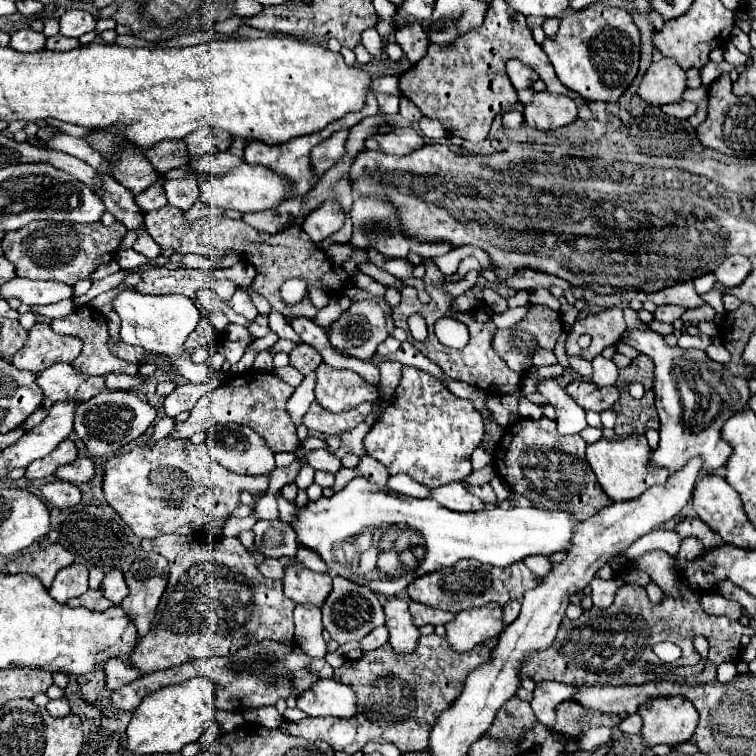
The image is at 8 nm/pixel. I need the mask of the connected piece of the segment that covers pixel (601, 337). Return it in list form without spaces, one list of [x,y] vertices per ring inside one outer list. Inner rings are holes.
[[[609,308],[609,310],[601,310],[597,314],[589,314],[573,324],[571,334],[565,342],[565,350],[567,350],[567,354],[575,354],[585,360],[593,360],[607,346],[617,344],[621,340],[621,336],[625,334],[625,330],[627,330],[627,324],[623,320],[621,308]],[[581,334],[591,336],[591,346],[585,350],[581,350],[577,346],[577,338]]]

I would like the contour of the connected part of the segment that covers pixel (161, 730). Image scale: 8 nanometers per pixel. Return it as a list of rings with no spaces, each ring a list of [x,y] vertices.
[[[191,678],[177,686],[161,688],[149,694],[133,712],[127,726],[127,748],[135,754],[163,754],[181,752],[183,746],[197,742],[199,734],[215,724],[213,686],[205,678]]]

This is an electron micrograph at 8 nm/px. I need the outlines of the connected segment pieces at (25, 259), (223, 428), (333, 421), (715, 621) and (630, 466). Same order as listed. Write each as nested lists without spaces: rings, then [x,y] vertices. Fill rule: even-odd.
[[[41,220],[31,222],[19,230],[7,232],[1,246],[3,256],[7,260],[13,260],[17,276],[37,280],[59,280],[73,286],[79,280],[89,278],[101,264],[113,260],[125,234],[127,228],[121,222],[115,222],[111,228],[107,228],[101,222],[75,224],[75,222]]]
[[[219,424],[207,432],[207,446],[213,456],[235,474],[265,476],[275,470],[273,452],[249,426]]]
[[[313,402],[307,414],[303,416],[303,424],[307,426],[307,430],[317,430],[321,434],[341,434],[357,428],[357,424],[361,424],[367,418],[371,408],[373,404],[359,404],[353,410],[333,414],[333,412],[325,412],[321,404]]]
[[[683,582],[677,584],[681,590],[681,600],[665,598],[661,604],[653,606],[645,594],[645,588],[639,584],[623,584],[617,590],[617,596],[609,608],[585,610],[581,618],[561,622],[555,642],[529,658],[521,668],[521,678],[533,678],[535,682],[555,680],[563,684],[601,684],[601,686],[633,686],[645,684],[661,674],[651,674],[645,668],[649,664],[665,666],[655,654],[653,644],[673,642],[681,648],[681,658],[669,668],[693,666],[697,664],[697,650],[693,646],[695,636],[705,636],[709,640],[709,668],[717,668],[721,662],[739,662],[741,660],[741,636],[753,634],[751,626],[741,626],[739,620],[729,620],[725,616],[709,616],[699,606],[699,592],[693,592]],[[731,634],[739,634],[739,640]]]
[[[631,434],[625,438],[613,438],[613,440],[601,438],[599,442],[587,446],[587,460],[589,460],[601,488],[607,492],[607,496],[613,502],[637,498],[653,484],[667,482],[667,478],[669,478],[667,468],[657,468],[657,472],[649,472],[649,456],[651,456],[651,448],[647,444],[647,438],[639,436],[639,434]]]

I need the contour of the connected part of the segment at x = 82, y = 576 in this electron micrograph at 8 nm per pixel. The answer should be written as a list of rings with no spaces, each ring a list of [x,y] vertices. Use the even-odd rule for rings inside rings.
[[[71,564],[71,566],[67,566],[67,568],[63,568],[63,570],[57,572],[55,582],[49,588],[49,594],[57,602],[65,604],[69,598],[85,594],[85,590],[89,590],[87,568],[83,564]]]

